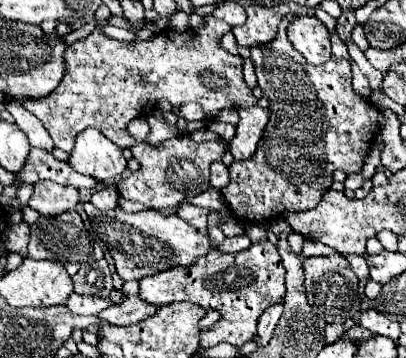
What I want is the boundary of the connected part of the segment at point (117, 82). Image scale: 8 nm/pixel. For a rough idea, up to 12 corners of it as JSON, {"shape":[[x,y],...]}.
{"shape":[[228,24],[120,42],[98,28],[64,52],[42,100],[18,100],[56,148],[166,98],[214,122],[256,106]]}

